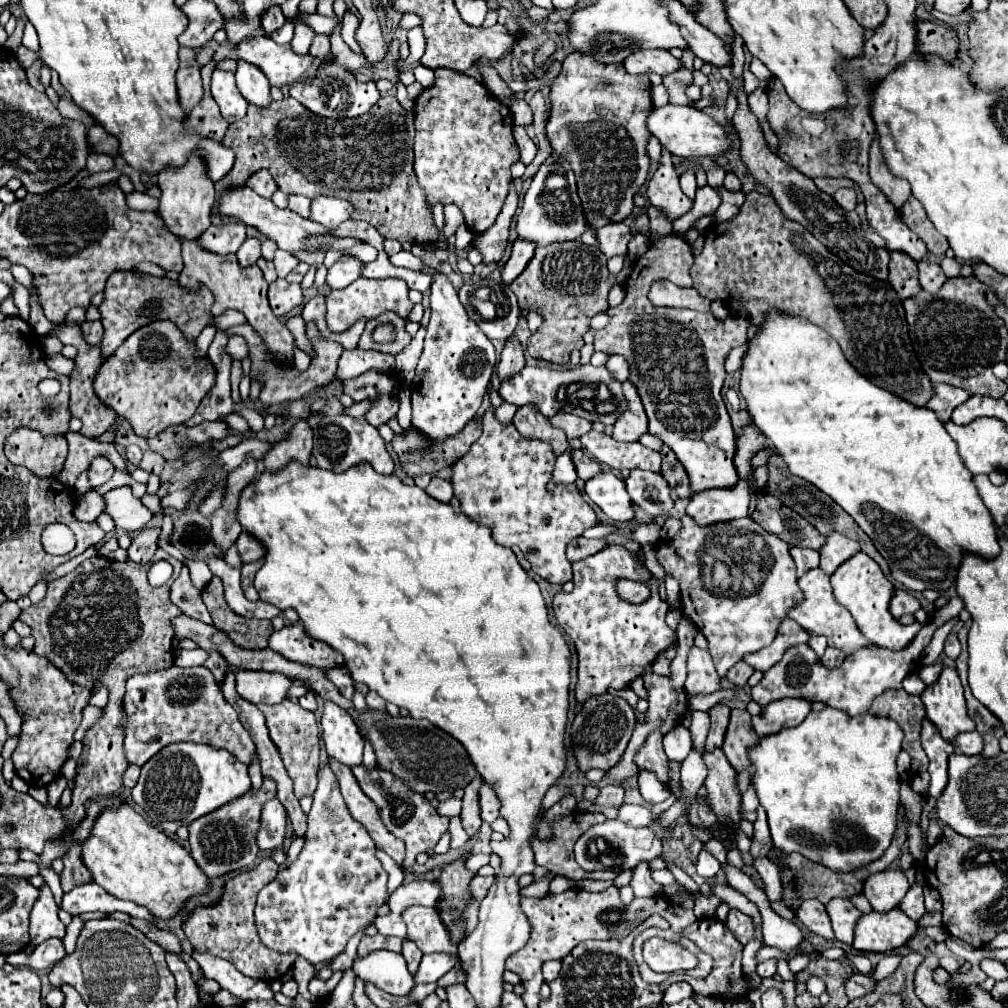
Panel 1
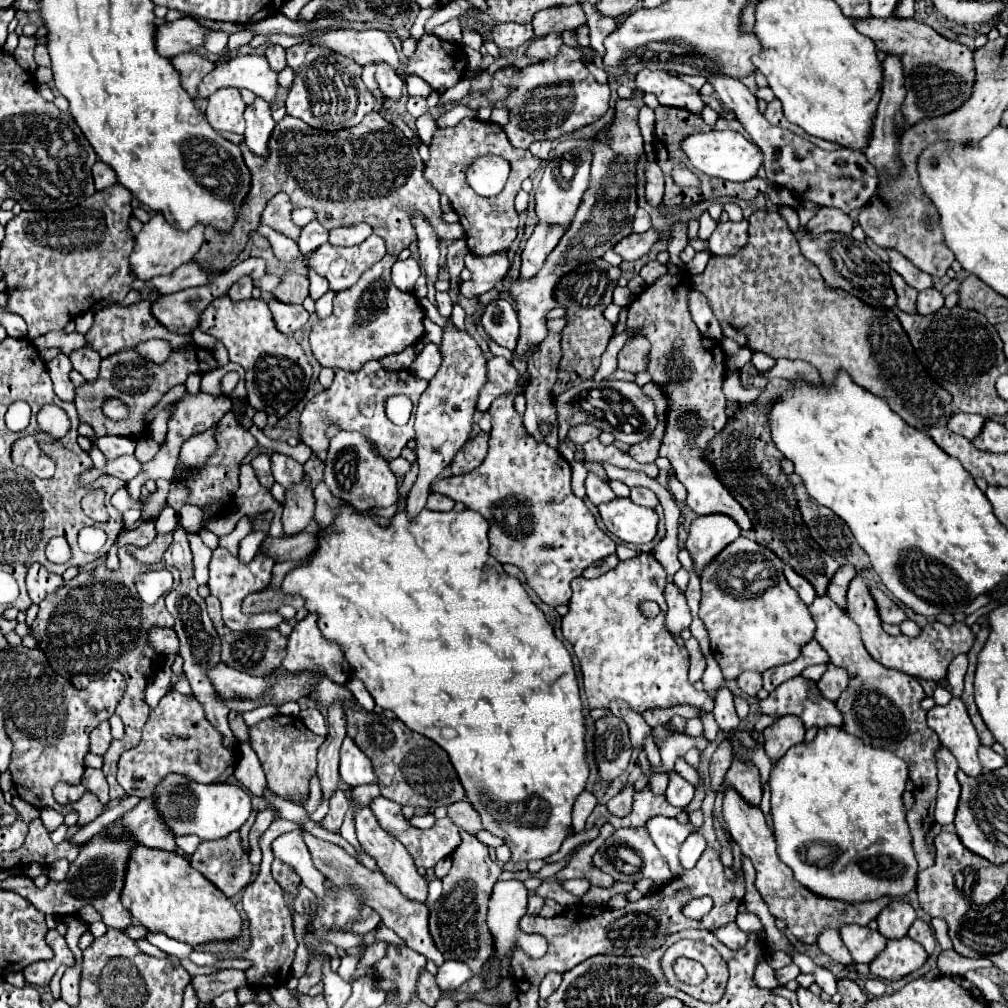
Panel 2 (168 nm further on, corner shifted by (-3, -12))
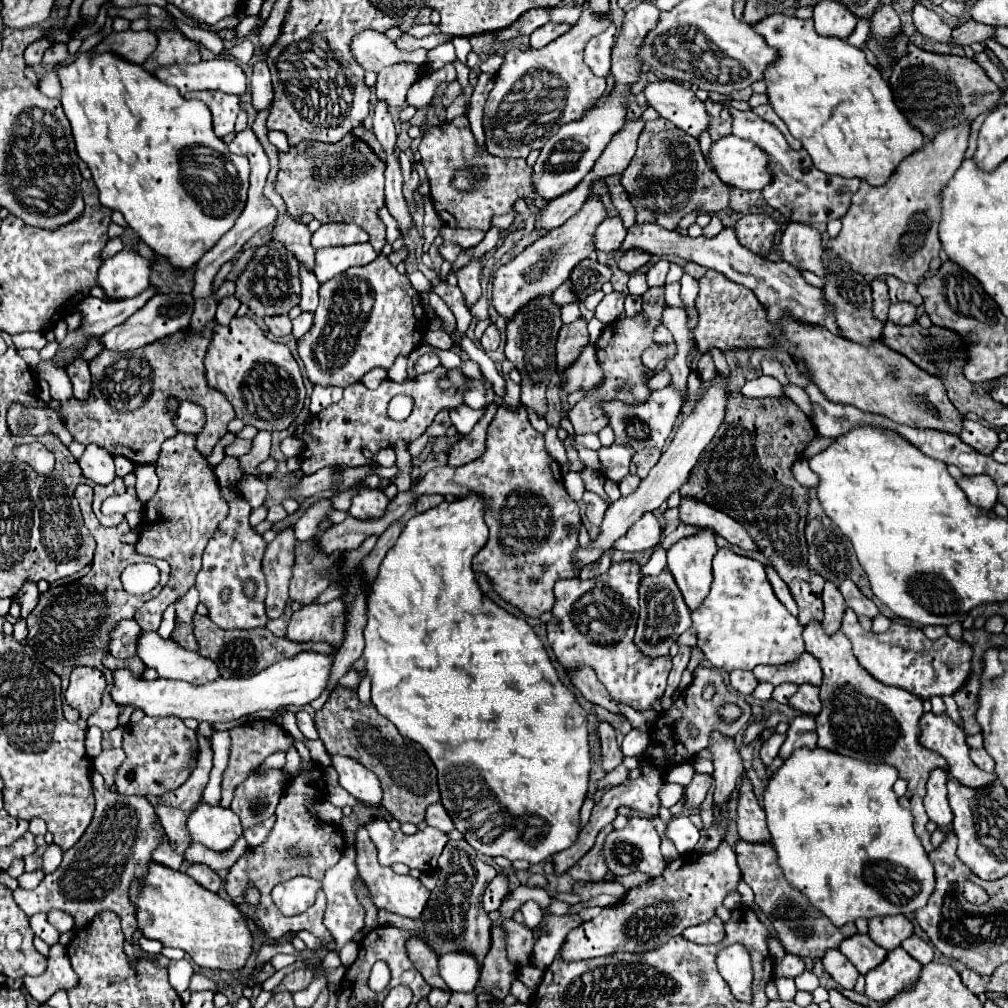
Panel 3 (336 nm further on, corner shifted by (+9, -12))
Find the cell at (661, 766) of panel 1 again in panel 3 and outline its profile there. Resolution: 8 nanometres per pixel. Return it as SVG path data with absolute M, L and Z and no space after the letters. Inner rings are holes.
M580 666L576 672L570 674L570 680L588 702L592 702L596 706L602 706L602 708L606 708L606 710L610 710L614 714L620 714L618 704L608 696L608 692L598 682L598 678L596 678L596 674L594 674L594 670L590 666Z

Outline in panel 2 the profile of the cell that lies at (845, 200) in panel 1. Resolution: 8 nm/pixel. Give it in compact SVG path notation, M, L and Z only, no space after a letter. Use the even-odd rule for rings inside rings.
M820 208L816 212L816 216L804 226L812 238L816 238L818 234L824 232L842 232L842 234L850 234L854 228L854 222L848 214L844 214L838 208Z

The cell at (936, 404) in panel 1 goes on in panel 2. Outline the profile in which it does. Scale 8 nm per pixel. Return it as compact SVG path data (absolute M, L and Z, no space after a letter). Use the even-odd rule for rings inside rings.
M958 412L950 418L948 422L948 428L954 430L956 434L972 440L976 434L980 434L980 430L984 428L984 422L986 418L982 416L976 416L976 414L964 414L964 412Z

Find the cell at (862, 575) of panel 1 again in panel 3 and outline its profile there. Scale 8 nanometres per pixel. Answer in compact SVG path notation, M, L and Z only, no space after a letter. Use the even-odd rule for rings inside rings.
M846 608L840 630L852 642L854 656L858 658L858 662L876 680L890 684L890 686L900 686L900 688L904 688L920 698L954 694L964 684L964 678L968 678L972 646L964 640L954 640L948 634L938 638L938 640L930 640L916 626L894 624L894 642L888 644L882 640L882 636L878 636L874 632L866 632L860 626L858 616L852 608Z

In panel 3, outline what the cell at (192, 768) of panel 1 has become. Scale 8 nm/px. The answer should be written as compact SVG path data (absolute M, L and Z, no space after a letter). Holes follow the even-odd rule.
M200 804L190 812L186 830L196 844L204 844L210 850L224 852L242 834L238 816L230 808Z

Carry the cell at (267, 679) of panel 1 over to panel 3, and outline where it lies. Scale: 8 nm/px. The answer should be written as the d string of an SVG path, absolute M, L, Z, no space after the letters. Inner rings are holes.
M144 632L144 634L140 636L138 656L142 658L142 662L144 662L148 668L154 668L160 678L186 680L186 682L190 682L190 684L210 684L210 682L216 682L216 680L220 678L218 666L216 666L210 658L204 658L204 656L200 656L198 652L186 650L186 648L178 646L176 642L172 642L172 640L162 640L162 638L158 636L158 632Z

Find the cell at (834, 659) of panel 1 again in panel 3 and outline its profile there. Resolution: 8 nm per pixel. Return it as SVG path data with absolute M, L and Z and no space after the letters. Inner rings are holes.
M802 684L800 690L796 692L796 696L790 698L790 706L798 712L808 712L808 714L818 714L822 710L820 704L820 688L814 684Z

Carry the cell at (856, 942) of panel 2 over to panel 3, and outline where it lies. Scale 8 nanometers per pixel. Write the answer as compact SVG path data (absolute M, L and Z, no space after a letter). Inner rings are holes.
M854 934L852 938L842 940L838 950L856 966L860 974L866 974L868 970L878 966L886 956L886 950L876 946L868 934Z

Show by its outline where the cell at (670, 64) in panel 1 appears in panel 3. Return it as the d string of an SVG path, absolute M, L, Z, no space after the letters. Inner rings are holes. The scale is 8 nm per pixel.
M650 82L644 88L648 104L666 120L670 120L680 130L698 138L702 130L708 128L708 114L704 102L688 88L682 88L676 82Z

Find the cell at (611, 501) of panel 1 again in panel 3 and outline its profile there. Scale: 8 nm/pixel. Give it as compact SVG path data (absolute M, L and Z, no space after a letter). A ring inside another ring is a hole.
M646 512L638 522L634 522L628 532L616 540L614 548L616 550L626 550L626 552L638 552L638 550L648 550L654 548L660 542L662 536L662 524L658 518L650 512Z

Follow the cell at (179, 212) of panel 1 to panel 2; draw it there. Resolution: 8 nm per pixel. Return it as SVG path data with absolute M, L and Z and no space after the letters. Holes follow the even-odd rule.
M154 214L142 228L142 232L136 236L136 246L134 252L130 256L130 270L138 280L152 280L154 276L162 276L162 274L172 274L178 266L182 266L184 262L190 262L194 258L194 254L200 250L204 242L204 226L198 224L196 228L188 230L188 232L180 232L176 228L172 228L164 216Z

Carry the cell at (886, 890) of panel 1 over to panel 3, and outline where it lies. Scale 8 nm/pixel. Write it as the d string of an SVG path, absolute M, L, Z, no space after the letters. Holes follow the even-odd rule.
M882 916L868 922L868 936L884 950L898 948L912 932L912 924L906 916Z

